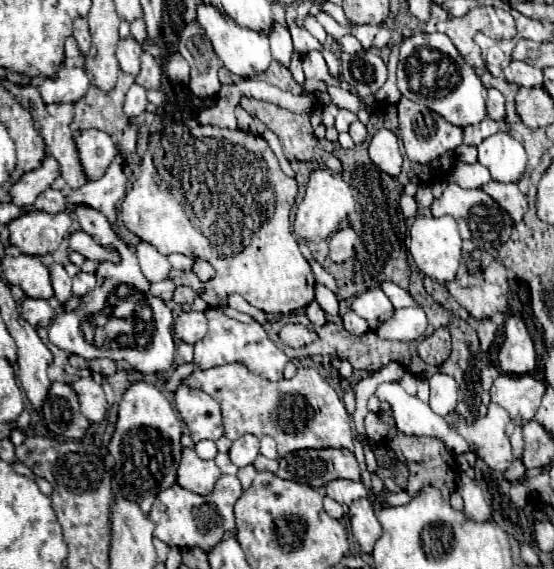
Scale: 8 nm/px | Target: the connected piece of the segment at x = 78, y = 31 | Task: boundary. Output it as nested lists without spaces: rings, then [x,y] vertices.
[[[78,18],[74,20],[74,34],[72,34],[78,42],[78,48],[80,48],[80,54],[86,58],[88,52],[90,52],[90,32],[88,32],[88,24],[86,24],[86,18]]]

